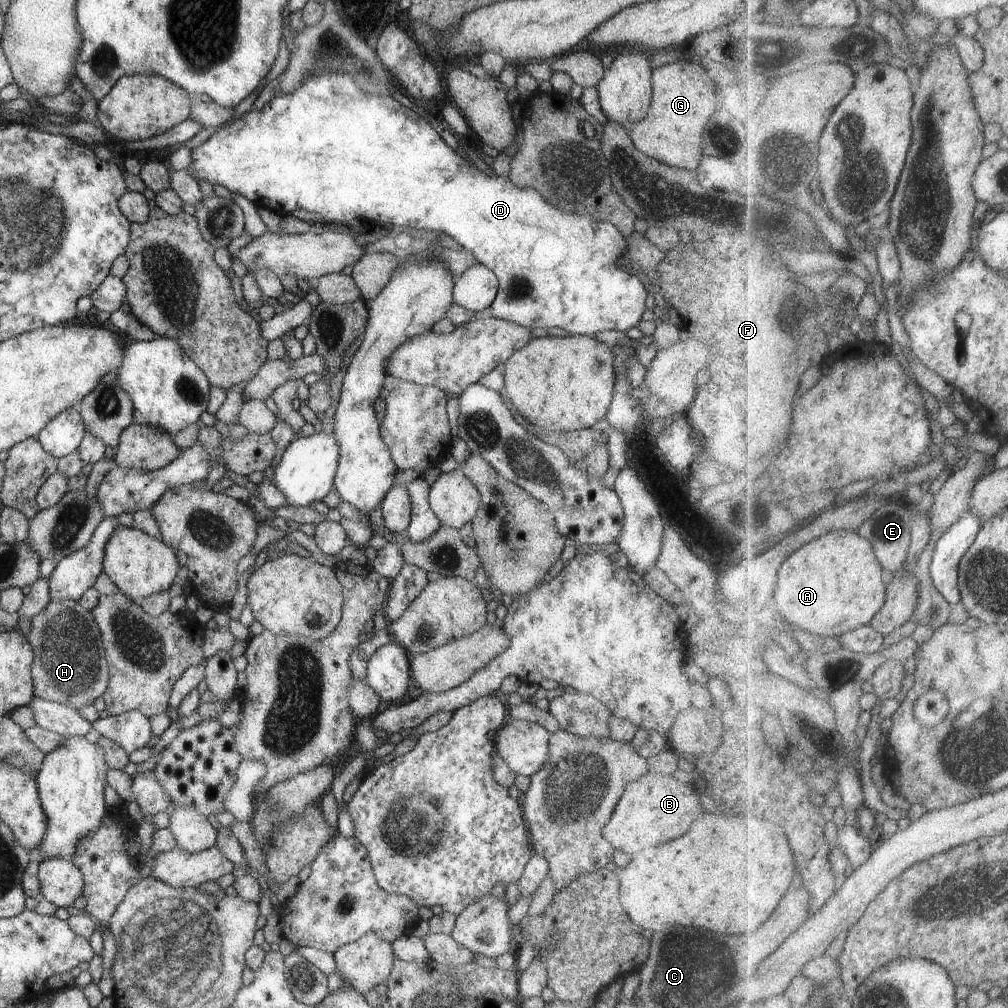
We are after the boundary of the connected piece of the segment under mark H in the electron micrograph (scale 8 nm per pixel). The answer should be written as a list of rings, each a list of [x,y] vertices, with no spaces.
[[[63,600],[50,601],[38,616],[31,620],[31,627],[26,636],[33,650],[33,665],[31,675],[33,680],[33,693],[35,697],[64,703],[79,709],[85,705],[93,704],[99,696],[103,696],[109,683],[109,663],[105,648],[100,637],[100,630],[91,611],[86,610],[79,601]]]

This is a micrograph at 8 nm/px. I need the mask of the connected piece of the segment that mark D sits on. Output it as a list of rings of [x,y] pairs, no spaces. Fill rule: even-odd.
[[[327,71],[308,77],[302,84],[290,94],[274,97],[260,110],[251,108],[217,132],[214,132],[200,146],[191,150],[190,166],[187,173],[195,180],[208,180],[210,184],[220,184],[228,188],[234,194],[241,194],[254,202],[257,207],[264,207],[280,214],[281,217],[290,215],[295,210],[303,210],[319,215],[326,221],[351,221],[358,219],[365,221],[373,228],[380,229],[387,226],[404,226],[416,230],[433,230],[444,232],[452,236],[464,249],[475,256],[478,263],[487,266],[499,280],[494,302],[488,311],[495,319],[510,321],[523,326],[535,334],[546,333],[550,328],[562,328],[568,334],[594,337],[597,332],[604,330],[621,330],[626,332],[634,328],[640,322],[645,311],[647,290],[639,280],[637,271],[629,272],[618,266],[620,256],[626,255],[626,242],[623,234],[610,223],[594,221],[592,217],[576,216],[554,208],[551,203],[545,201],[538,191],[534,189],[522,189],[511,183],[508,179],[496,176],[486,176],[482,171],[470,166],[460,157],[453,148],[450,148],[435,130],[416,112],[408,110],[392,97],[369,95],[362,92],[356,81],[347,74]]]

